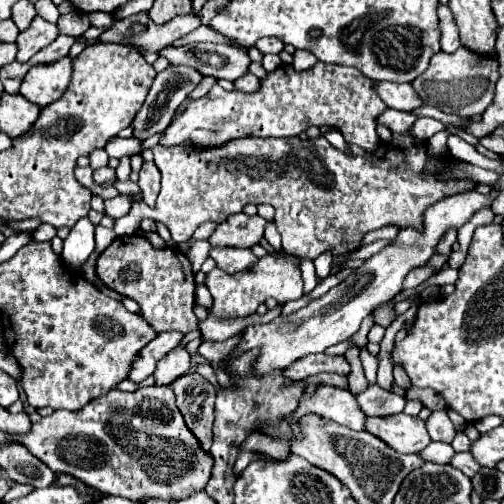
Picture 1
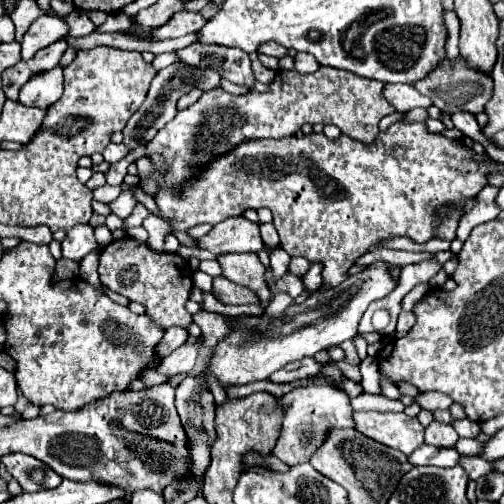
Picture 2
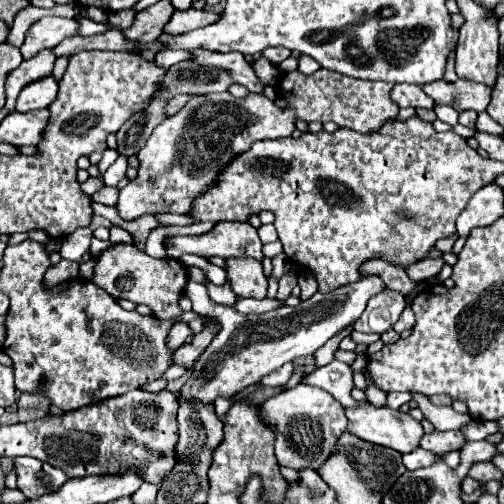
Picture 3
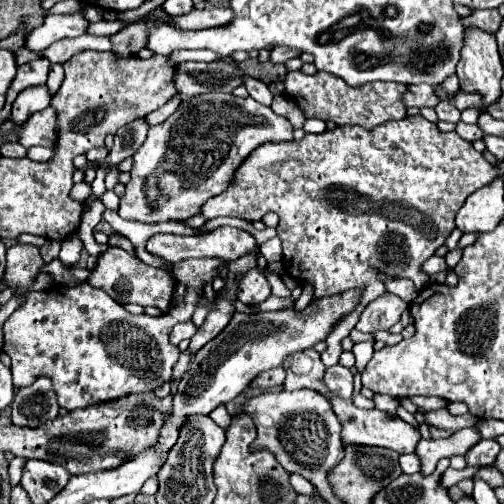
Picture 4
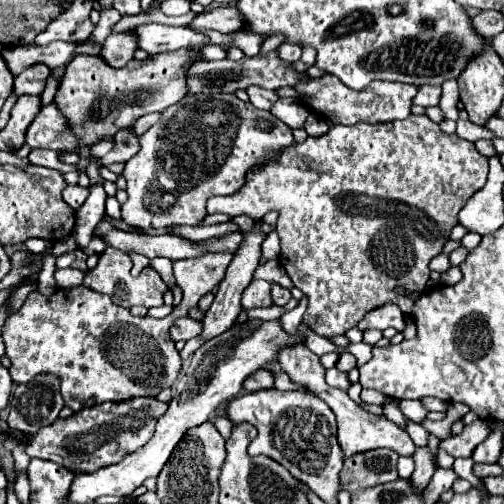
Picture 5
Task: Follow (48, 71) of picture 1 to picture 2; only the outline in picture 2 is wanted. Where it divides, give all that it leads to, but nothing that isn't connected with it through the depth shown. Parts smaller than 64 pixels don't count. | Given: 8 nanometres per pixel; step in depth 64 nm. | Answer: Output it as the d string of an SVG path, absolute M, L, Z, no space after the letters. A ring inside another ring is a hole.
M52 68L48 72L38 72L30 76L28 84L20 88L20 102L28 106L48 108L64 92L64 68Z

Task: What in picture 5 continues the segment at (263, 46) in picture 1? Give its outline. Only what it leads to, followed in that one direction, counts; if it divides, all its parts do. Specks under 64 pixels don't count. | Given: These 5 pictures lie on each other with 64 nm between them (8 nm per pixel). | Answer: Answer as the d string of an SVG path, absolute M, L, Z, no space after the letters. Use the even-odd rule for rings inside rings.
M280 44L278 50L276 50L278 58L284 60L284 62L296 62L300 60L300 54L302 54L302 48L296 46L296 44Z

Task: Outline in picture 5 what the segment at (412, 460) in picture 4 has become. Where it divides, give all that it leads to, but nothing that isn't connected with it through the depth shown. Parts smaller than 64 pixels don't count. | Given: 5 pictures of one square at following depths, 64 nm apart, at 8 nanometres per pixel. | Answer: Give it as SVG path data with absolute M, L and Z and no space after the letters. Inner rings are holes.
M400 456L396 468L398 468L400 478L410 478L412 472L414 472L414 460L410 456Z

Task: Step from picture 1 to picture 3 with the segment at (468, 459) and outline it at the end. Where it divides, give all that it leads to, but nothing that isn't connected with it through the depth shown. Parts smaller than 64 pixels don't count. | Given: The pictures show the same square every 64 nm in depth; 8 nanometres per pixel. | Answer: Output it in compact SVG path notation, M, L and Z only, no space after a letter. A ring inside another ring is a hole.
M476 462L472 464L468 476L478 482L484 482L484 480L500 480L502 472L492 462Z

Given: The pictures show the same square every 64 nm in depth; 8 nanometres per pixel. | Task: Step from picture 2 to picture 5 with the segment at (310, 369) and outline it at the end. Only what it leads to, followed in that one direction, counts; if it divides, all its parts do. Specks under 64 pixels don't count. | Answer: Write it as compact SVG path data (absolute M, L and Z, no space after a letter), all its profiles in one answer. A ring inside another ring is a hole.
M260 370L260 372L254 372L246 382L244 382L244 388L248 392L256 392L256 390L264 390L264 388L272 388L274 386L274 372L268 372L268 370Z

